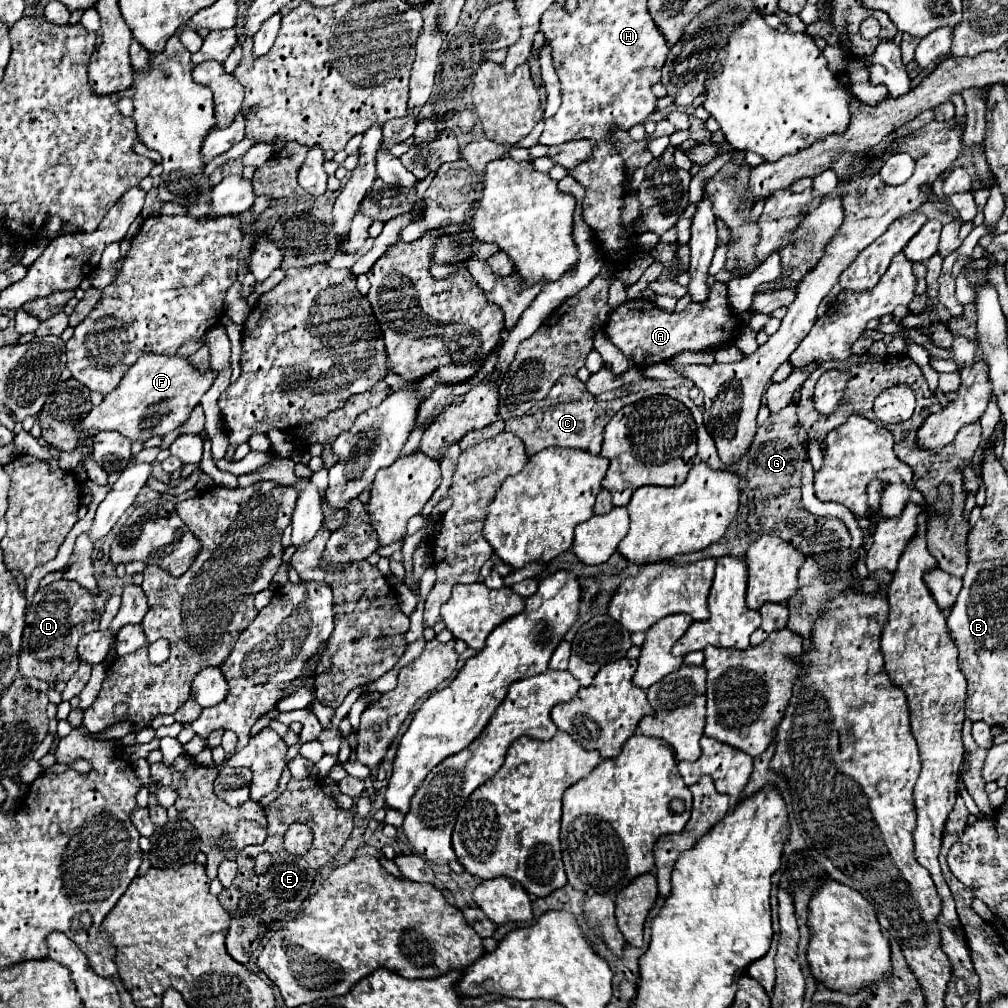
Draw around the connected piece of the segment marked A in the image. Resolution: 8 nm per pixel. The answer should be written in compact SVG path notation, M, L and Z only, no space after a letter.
M715 282L711 286L711 294L705 304L689 302L679 314L665 312L649 300L627 300L613 310L613 316L609 316L609 324L605 326L607 338L637 366L665 362L683 350L707 350L719 340L737 338L739 332L741 324L727 304L727 288L723 282Z

